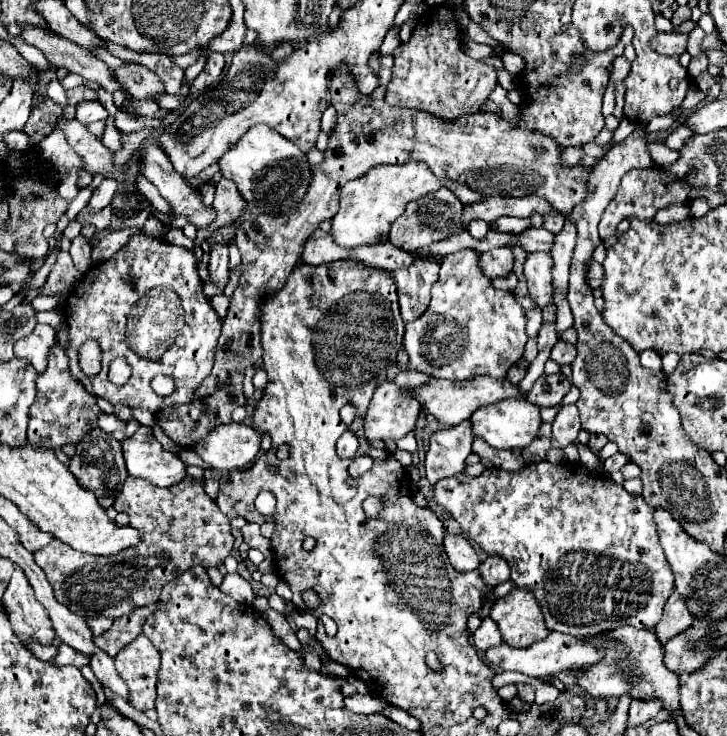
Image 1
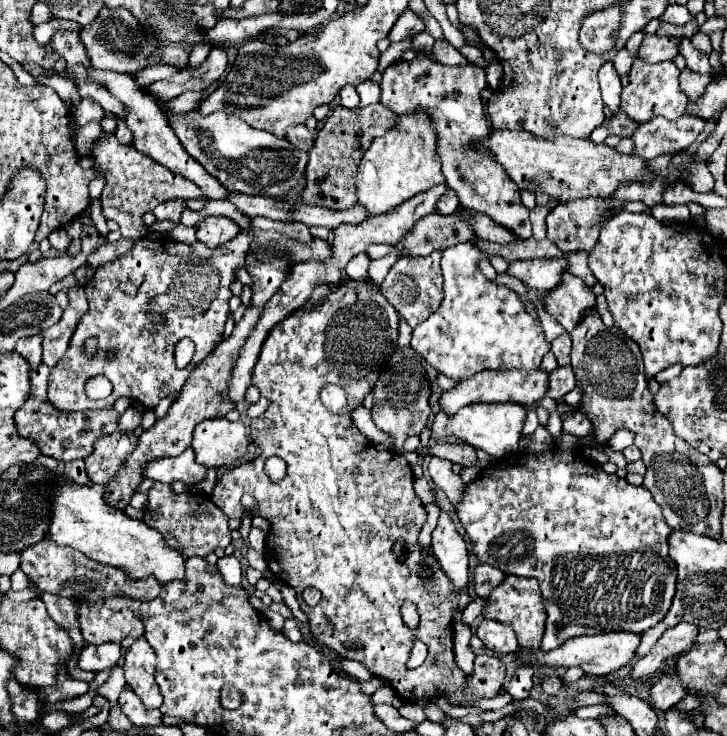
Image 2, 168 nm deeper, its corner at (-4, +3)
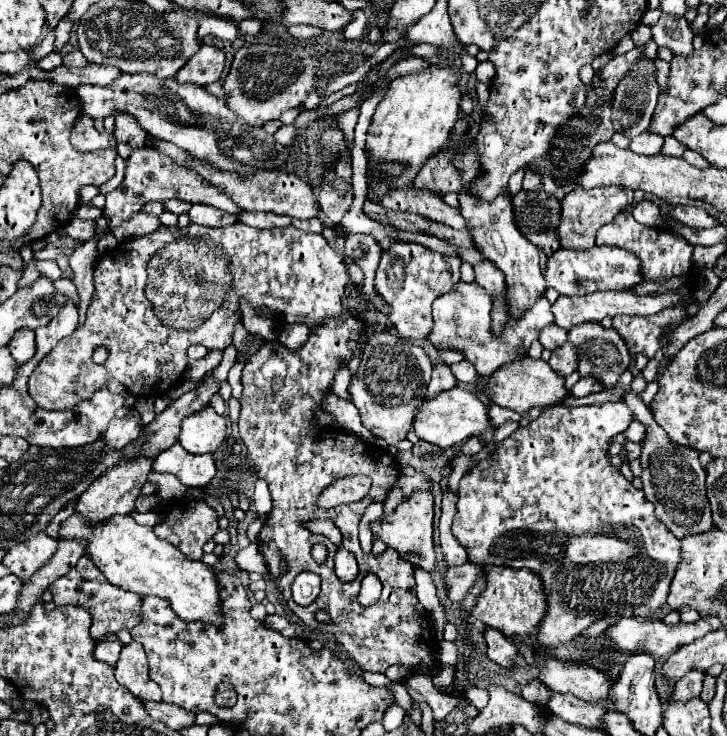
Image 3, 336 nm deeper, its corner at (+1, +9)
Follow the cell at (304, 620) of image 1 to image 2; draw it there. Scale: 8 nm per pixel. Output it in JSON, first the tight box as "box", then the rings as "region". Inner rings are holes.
{"box":[340,658,372,680],"region":[[[340,658],[340,664],[342,664],[344,672],[346,672],[348,676],[352,676],[352,678],[358,678],[358,680],[370,680],[370,676],[372,676],[362,664],[358,664],[358,662],[354,662],[354,660],[344,660],[344,658]]]}

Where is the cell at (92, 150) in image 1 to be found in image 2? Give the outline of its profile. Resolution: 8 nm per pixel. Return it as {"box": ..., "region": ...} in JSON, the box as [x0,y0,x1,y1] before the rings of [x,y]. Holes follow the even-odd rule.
{"box":[92,132,204,240],"region":[[[102,132],[100,140],[92,148],[92,152],[96,154],[94,168],[100,168],[106,176],[106,188],[100,196],[104,216],[118,222],[122,238],[130,238],[130,240],[144,238],[148,234],[148,226],[144,226],[142,216],[146,212],[154,210],[160,202],[178,200],[178,198],[182,198],[182,200],[204,198],[204,194],[200,192],[200,188],[194,182],[182,178],[180,174],[174,174],[174,172],[166,170],[158,162],[152,162],[152,158],[138,152],[134,146],[118,144],[114,134]]]}

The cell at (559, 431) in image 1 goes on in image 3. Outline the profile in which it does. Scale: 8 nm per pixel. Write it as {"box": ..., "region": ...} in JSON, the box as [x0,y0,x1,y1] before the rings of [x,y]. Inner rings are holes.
{"box":[453,402,679,648],"region":[[[607,402],[607,404],[593,404],[593,406],[579,406],[579,408],[563,408],[563,406],[547,406],[537,420],[533,420],[527,428],[517,428],[509,438],[505,438],[497,448],[495,454],[481,460],[469,474],[463,476],[459,482],[459,512],[453,520],[453,536],[459,540],[461,546],[465,546],[469,560],[477,564],[493,564],[493,566],[511,566],[511,568],[527,568],[535,574],[545,574],[543,584],[547,590],[553,586],[553,602],[547,602],[547,616],[551,620],[541,622],[537,632],[537,646],[539,648],[557,648],[573,640],[581,630],[585,630],[589,624],[601,620],[601,618],[619,618],[619,616],[635,616],[635,618],[647,618],[655,614],[667,600],[669,584],[673,580],[675,568],[679,564],[679,540],[671,534],[671,530],[657,520],[655,506],[645,498],[641,490],[637,490],[617,468],[609,464],[609,440],[615,434],[621,434],[629,424],[633,416],[629,408],[623,402]]]}

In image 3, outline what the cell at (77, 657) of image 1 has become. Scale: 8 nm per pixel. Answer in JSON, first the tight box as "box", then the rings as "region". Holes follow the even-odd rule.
{"box":[95,640,123,664],"region":[[[101,640],[95,644],[95,658],[101,660],[101,662],[107,662],[107,664],[115,664],[117,658],[119,658],[119,652],[121,652],[123,644],[121,642],[109,642],[109,640]]]}

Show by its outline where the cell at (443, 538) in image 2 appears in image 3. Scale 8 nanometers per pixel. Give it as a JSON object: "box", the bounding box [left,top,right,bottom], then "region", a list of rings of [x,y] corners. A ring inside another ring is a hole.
{"box":[371,490,435,570],"region":[[[415,490],[413,500],[399,504],[391,516],[381,516],[377,522],[371,524],[373,536],[379,536],[383,542],[401,552],[403,558],[411,560],[411,564],[421,564],[425,570],[435,570],[435,542],[433,542],[433,512],[435,512],[435,498],[431,490]]]}

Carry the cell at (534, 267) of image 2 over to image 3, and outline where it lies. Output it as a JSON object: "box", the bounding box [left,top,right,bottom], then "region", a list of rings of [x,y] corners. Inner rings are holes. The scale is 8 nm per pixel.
{"box":[543,246,639,296],"region":[[[595,246],[591,250],[567,250],[559,248],[547,256],[543,278],[549,288],[555,288],[563,296],[581,296],[597,290],[625,290],[639,284],[639,260],[623,248]]]}

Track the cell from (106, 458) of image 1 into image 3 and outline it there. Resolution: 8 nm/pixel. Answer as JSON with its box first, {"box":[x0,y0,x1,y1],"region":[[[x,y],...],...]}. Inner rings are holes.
{"box":[101,412,143,450],"region":[[[131,412],[129,418],[125,418],[125,420],[119,420],[119,418],[111,420],[107,432],[101,438],[105,440],[107,446],[111,446],[115,450],[121,450],[129,442],[137,440],[139,434],[141,434],[141,430],[143,430],[143,426],[141,426],[139,414],[137,412]]]}

